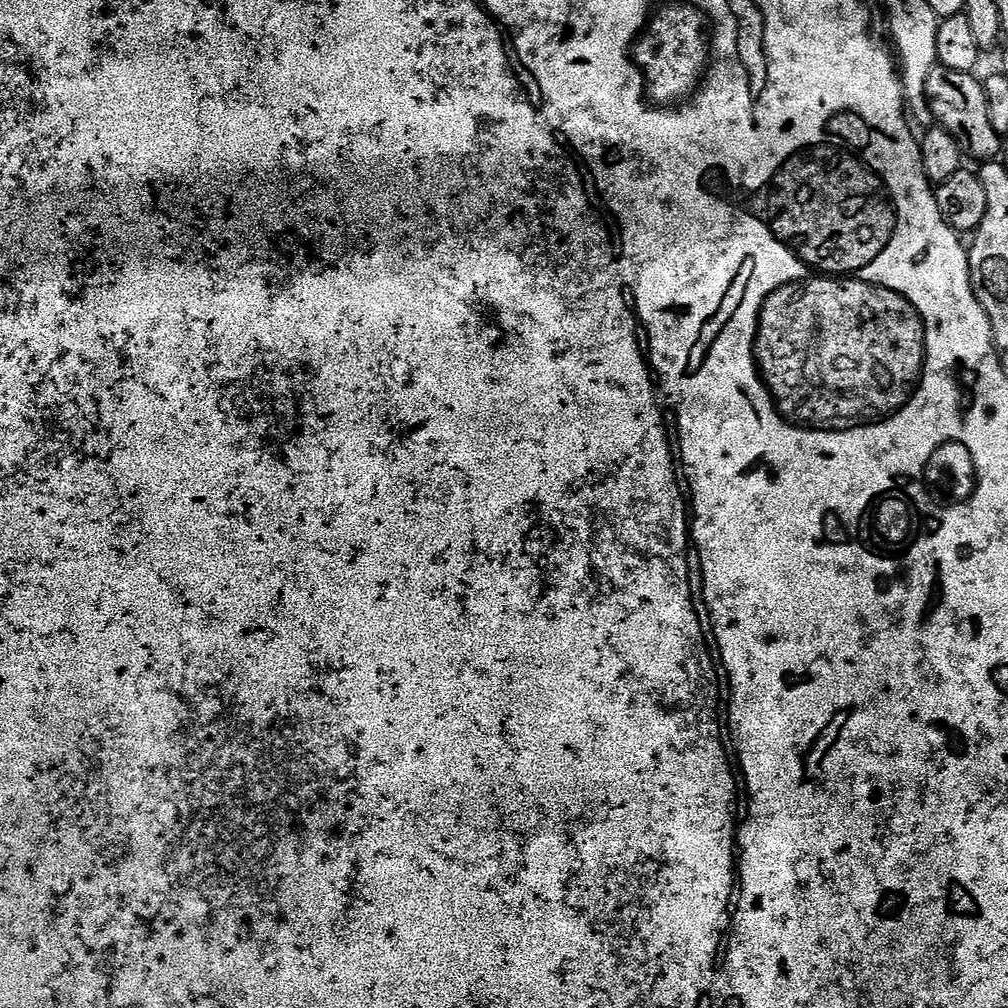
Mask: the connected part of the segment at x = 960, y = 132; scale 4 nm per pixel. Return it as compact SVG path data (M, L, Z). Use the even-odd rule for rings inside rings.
M937 66L927 79L926 94L933 110L933 118L939 127L944 128L958 142L961 153L972 160L992 162L1000 152L1002 137L990 124L990 110L986 102L983 83L975 80L972 72L959 72Z

